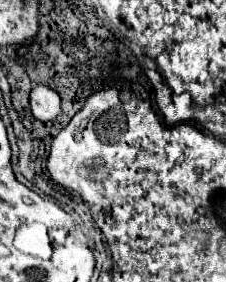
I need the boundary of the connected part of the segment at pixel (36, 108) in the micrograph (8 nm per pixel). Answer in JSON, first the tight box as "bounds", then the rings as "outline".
{"bounds":[31,85,61,121],"outline":[[[37,85],[31,89],[31,115],[39,121],[53,121],[61,113],[59,93],[51,87]]]}

